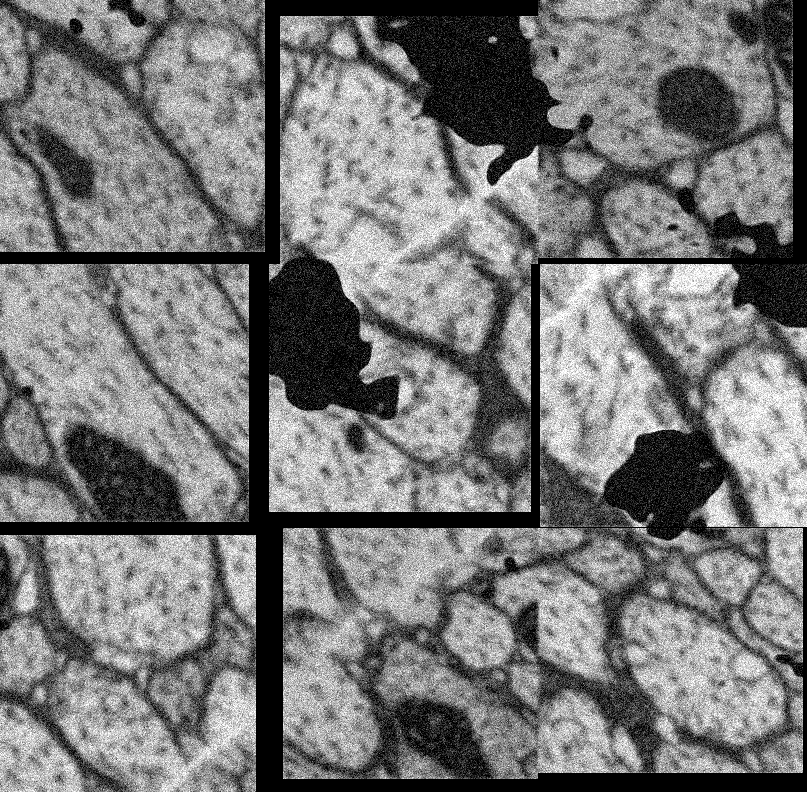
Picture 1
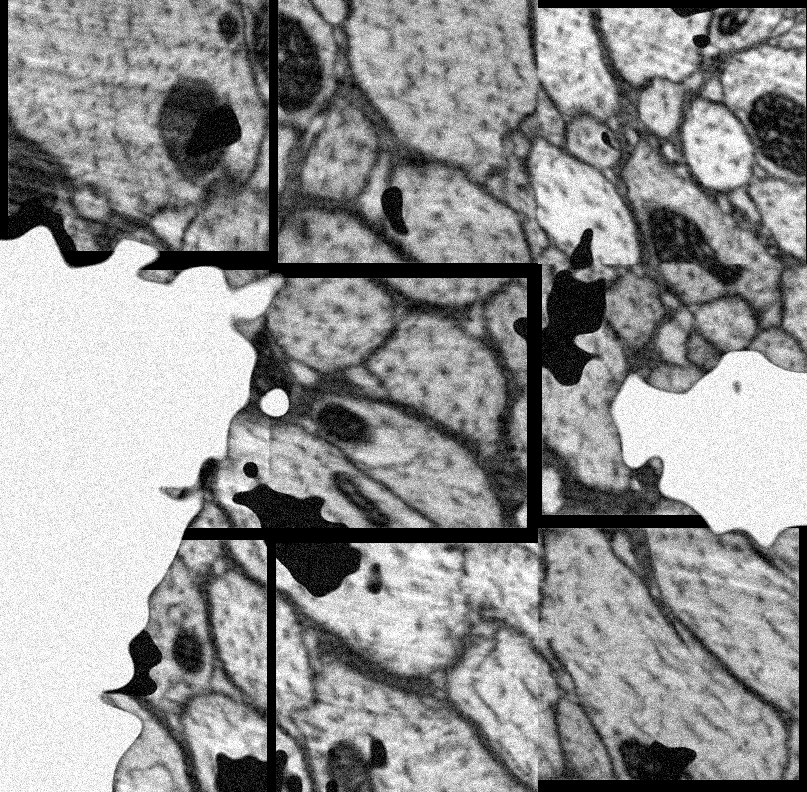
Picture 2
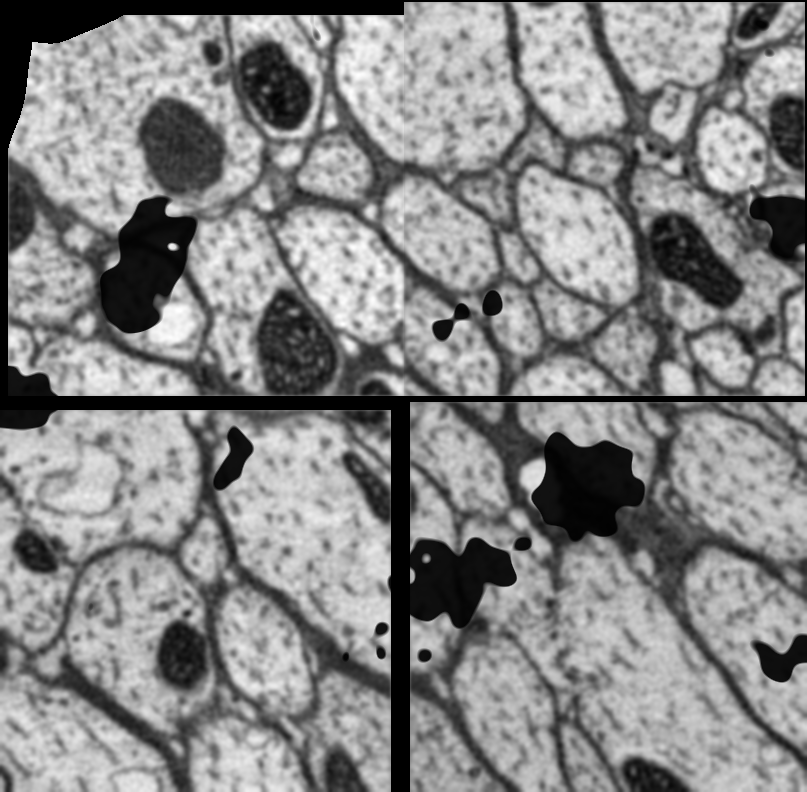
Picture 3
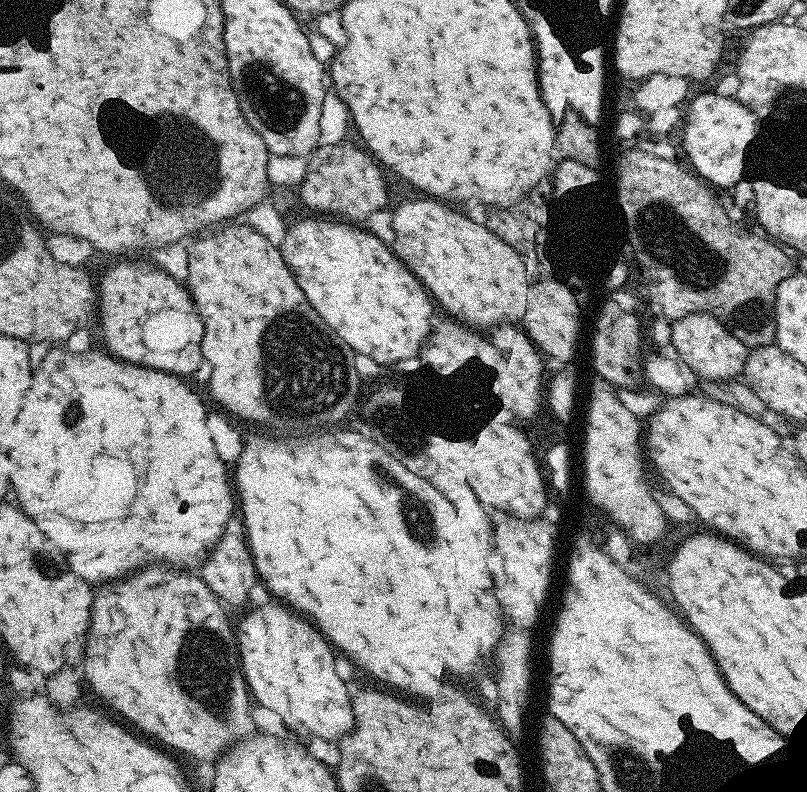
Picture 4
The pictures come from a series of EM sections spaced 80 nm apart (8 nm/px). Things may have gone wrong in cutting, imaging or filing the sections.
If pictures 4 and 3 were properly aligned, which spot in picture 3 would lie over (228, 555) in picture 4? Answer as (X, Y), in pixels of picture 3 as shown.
(208, 549)

